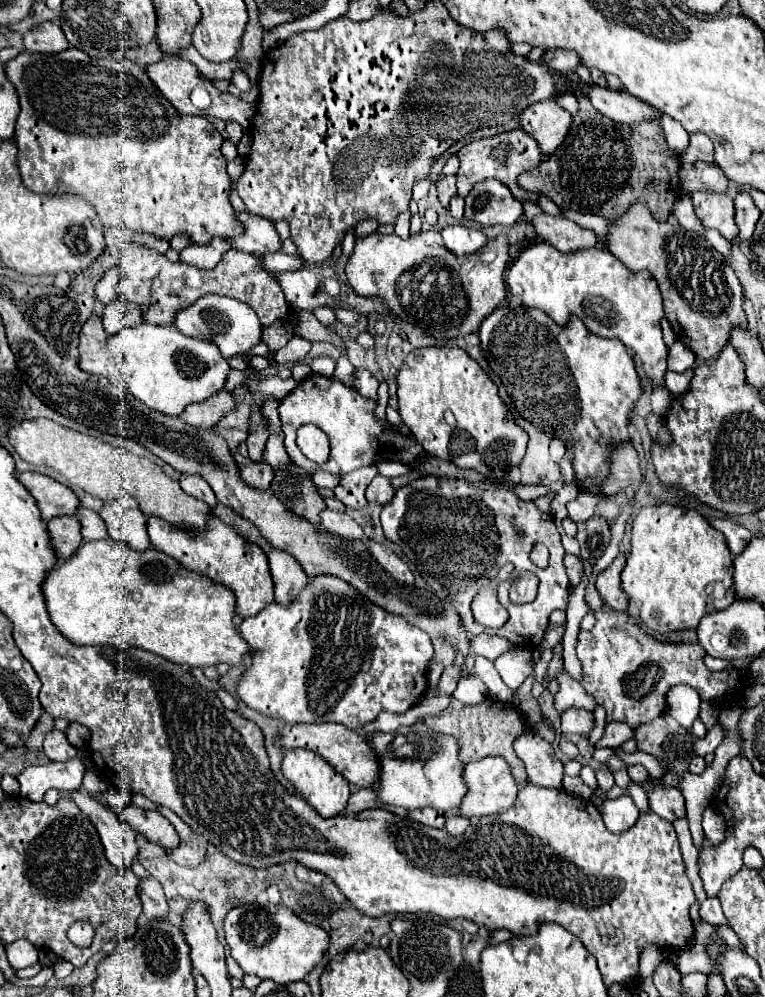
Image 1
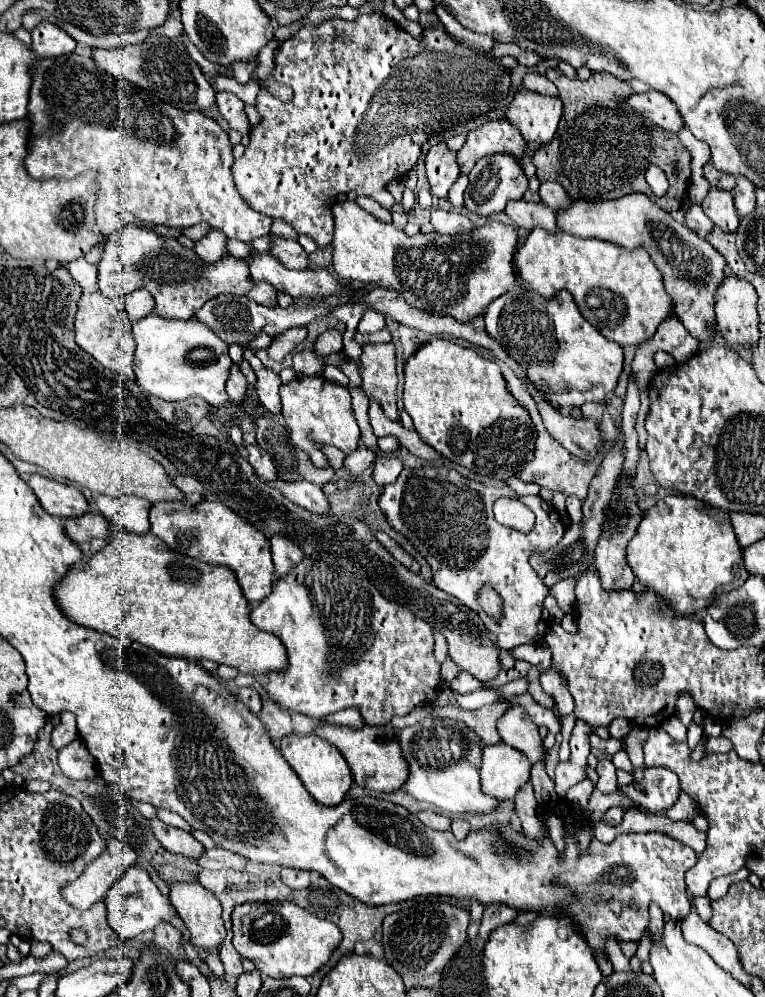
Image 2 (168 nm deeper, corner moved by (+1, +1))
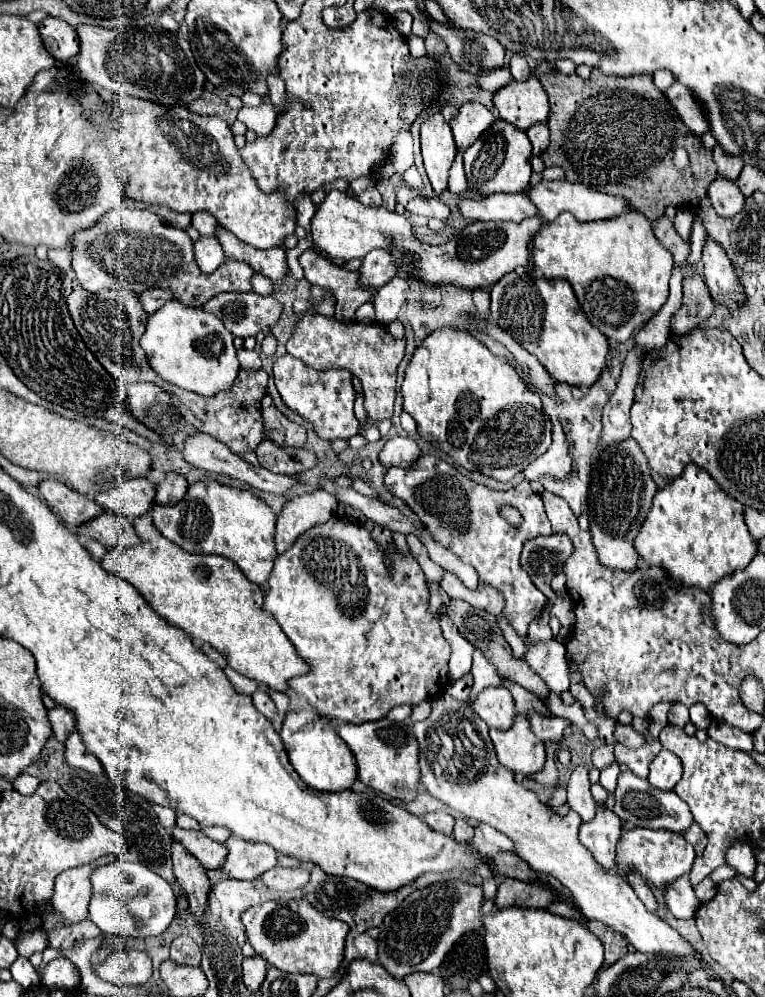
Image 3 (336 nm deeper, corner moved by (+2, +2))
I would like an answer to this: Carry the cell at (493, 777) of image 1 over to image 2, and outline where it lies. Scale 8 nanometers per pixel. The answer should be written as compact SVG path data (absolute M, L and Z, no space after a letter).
M505 742L487 744L483 748L483 766L479 770L483 792L501 802L513 800L515 792L529 780L531 766L529 758L513 746Z

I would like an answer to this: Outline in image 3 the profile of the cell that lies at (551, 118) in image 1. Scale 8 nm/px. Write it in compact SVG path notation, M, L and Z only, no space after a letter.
M534 77L528 81L512 81L510 85L494 93L494 107L500 117L520 131L528 131L532 125L548 123L550 103L542 83Z

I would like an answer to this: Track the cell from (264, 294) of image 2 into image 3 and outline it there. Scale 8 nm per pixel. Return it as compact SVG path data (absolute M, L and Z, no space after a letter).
M126 209L122 213L104 215L94 227L74 235L72 253L72 269L82 287L92 293L118 287L142 293L156 287L170 291L178 303L202 307L224 291L252 291L254 269L250 269L250 265L226 257L214 273L200 271L192 251L192 239L186 231L164 225L156 213L146 209Z

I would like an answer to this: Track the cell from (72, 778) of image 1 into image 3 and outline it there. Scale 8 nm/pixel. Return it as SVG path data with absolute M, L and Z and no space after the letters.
M72 733L66 741L66 751L64 751L66 763L74 769L82 769L88 771L92 775L102 775L104 767L98 763L98 759L84 747L84 743L80 741L78 733Z

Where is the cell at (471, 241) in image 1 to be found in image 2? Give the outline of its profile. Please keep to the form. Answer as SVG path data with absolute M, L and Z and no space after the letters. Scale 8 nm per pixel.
M431 210L431 224L433 230L439 234L463 234L463 232L471 232L473 222L459 214L459 212L447 212L447 210Z

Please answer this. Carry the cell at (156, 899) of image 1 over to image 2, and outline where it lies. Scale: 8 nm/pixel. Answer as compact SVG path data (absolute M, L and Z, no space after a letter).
M159 924L159 928L155 928L155 938L153 942L163 948L167 954L179 958L179 960L187 960L185 958L185 950L181 946L181 932L177 928L173 928L171 924Z

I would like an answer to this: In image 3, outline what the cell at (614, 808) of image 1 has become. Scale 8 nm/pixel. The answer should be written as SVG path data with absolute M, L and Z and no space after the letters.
M598 807L596 817L580 827L580 843L592 851L596 863L606 872L615 868L614 849L620 839L622 821L606 807Z

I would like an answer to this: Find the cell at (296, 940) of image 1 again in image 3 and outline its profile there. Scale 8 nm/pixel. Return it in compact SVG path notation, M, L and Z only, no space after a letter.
M290 899L286 903L266 901L242 913L248 943L268 965L286 973L310 973L316 977L332 977L344 957L346 923L328 919L304 899Z

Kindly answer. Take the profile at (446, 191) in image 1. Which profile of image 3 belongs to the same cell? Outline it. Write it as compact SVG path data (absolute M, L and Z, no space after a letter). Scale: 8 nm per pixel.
M436 113L426 123L422 123L420 143L422 143L426 175L432 183L434 193L442 195L446 191L446 179L448 179L450 163L454 161L456 155L456 145L450 125L442 119L440 113Z

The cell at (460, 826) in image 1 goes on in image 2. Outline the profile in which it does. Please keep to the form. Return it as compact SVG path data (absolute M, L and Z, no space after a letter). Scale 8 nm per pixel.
M453 820L453 824L451 824L451 832L453 832L453 836L457 838L457 840L463 840L467 834L469 834L469 822L467 820Z

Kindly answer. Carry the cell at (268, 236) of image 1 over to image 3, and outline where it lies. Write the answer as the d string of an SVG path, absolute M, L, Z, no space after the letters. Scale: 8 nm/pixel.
M312 249L304 251L298 261L310 283L334 291L334 319L338 319L338 323L350 323L350 319L354 319L356 309L372 299L372 291L358 287L358 271L346 271L342 267L336 267Z

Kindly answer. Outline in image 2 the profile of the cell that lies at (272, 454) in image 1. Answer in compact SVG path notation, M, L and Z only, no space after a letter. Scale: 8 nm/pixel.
M251 348L243 350L243 358L251 364L251 368L257 374L257 396L259 396L261 404L273 414L281 412L281 400L279 400L281 378L277 374L273 374L273 372L265 372L261 360L255 356L255 352Z

